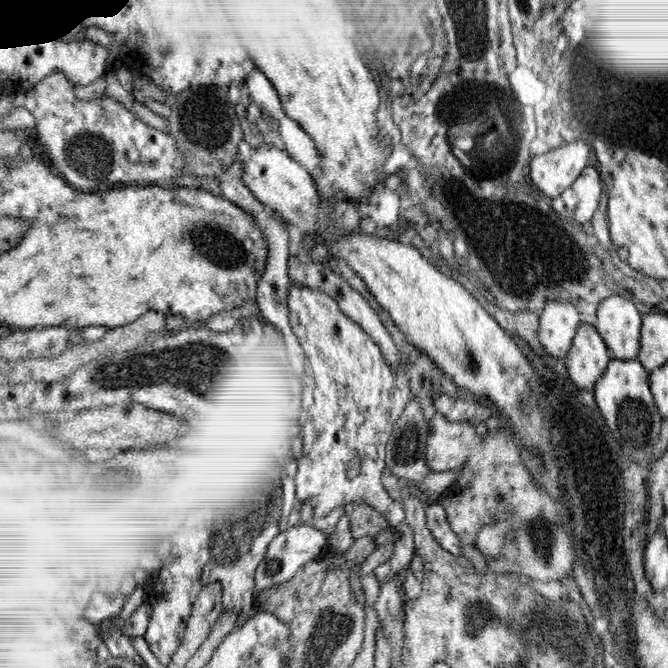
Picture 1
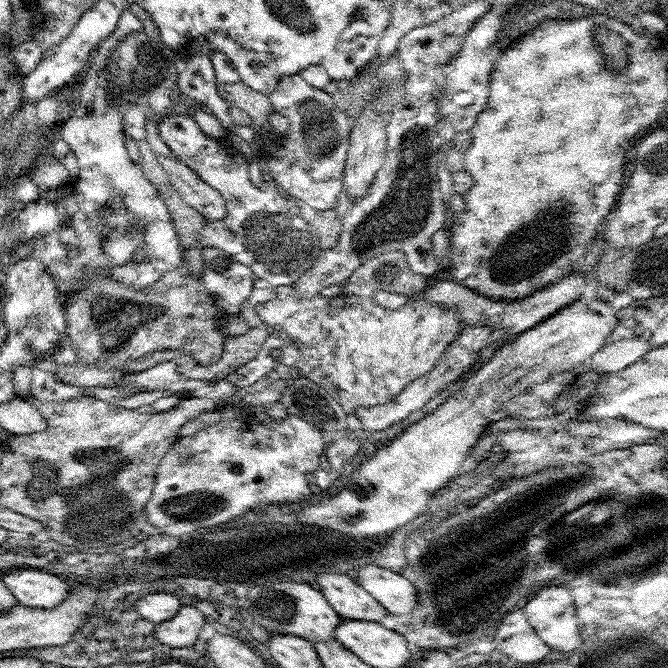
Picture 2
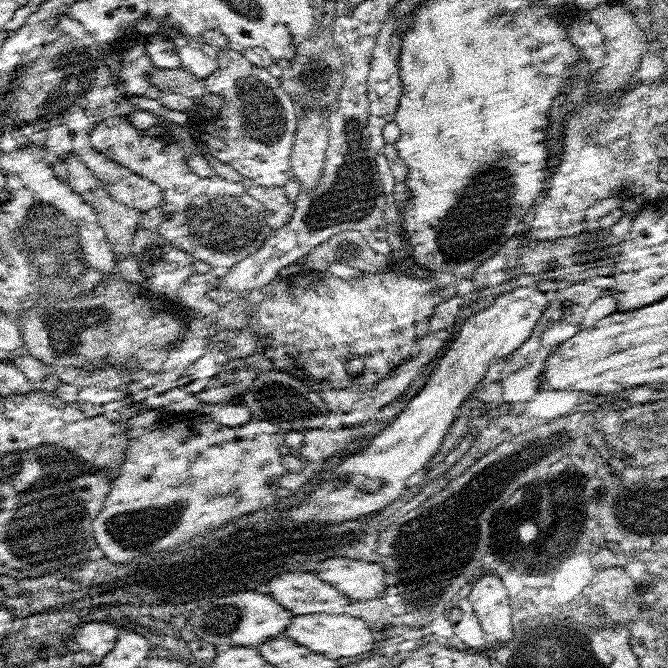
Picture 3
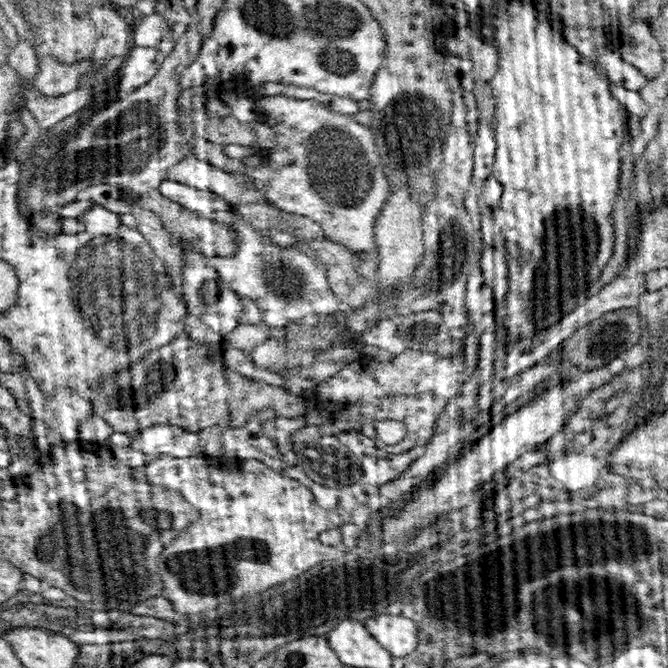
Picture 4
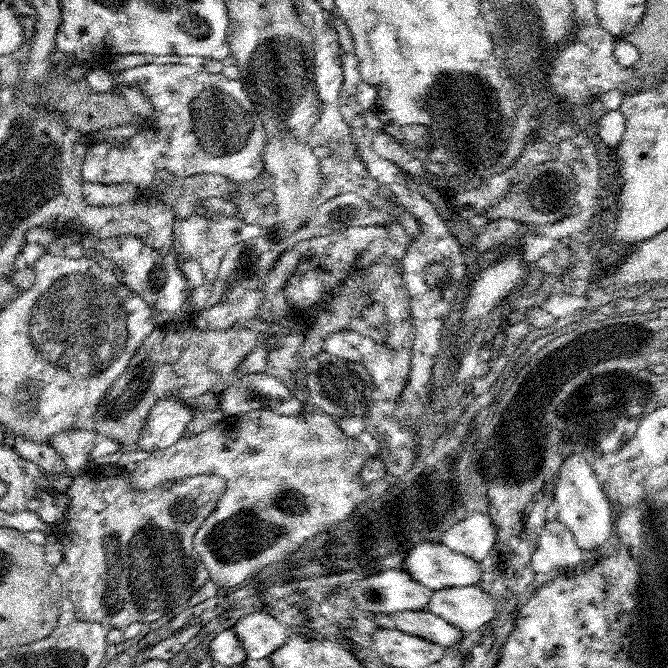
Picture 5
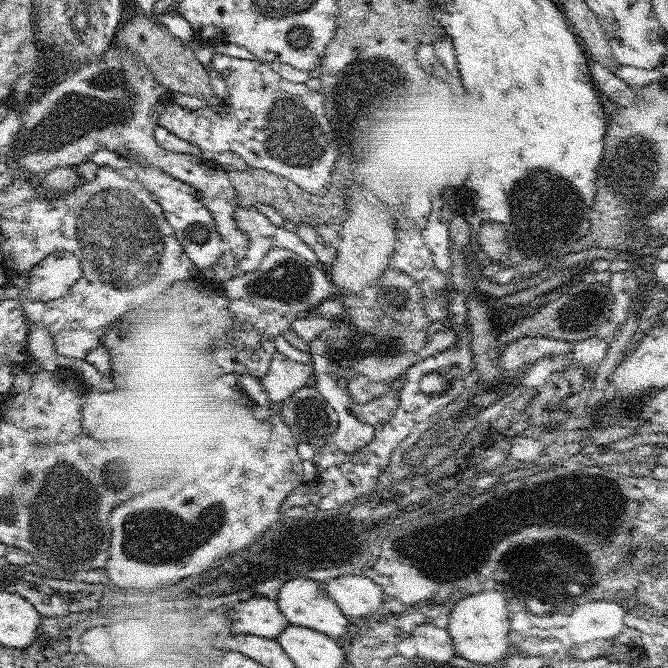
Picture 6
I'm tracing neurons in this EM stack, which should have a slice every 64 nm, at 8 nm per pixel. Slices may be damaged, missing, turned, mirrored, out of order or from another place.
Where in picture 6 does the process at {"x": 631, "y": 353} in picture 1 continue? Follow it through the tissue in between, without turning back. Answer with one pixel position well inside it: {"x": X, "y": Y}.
{"x": 314, "y": 653}

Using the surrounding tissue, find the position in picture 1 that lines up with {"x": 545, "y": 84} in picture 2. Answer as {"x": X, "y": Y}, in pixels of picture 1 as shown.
{"x": 33, "y": 283}

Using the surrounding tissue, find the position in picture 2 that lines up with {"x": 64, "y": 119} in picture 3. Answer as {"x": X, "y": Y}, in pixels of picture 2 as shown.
{"x": 137, "y": 108}

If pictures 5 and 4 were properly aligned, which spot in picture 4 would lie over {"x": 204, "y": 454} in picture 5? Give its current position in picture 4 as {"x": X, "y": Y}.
{"x": 193, "y": 481}

